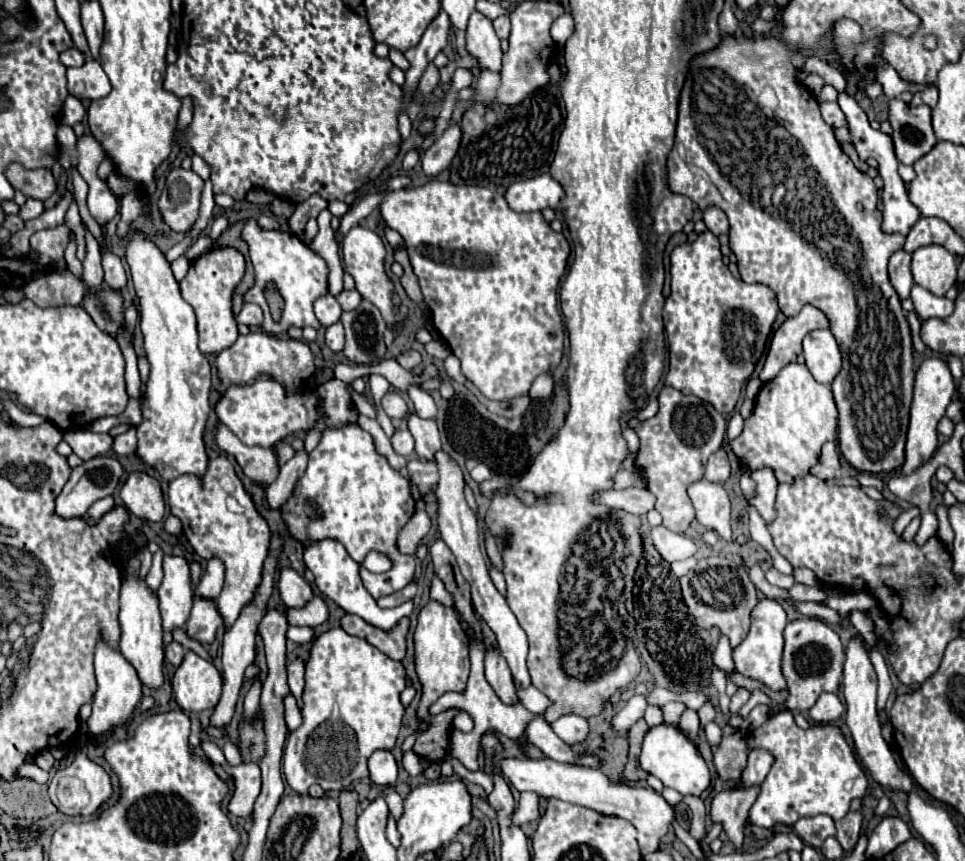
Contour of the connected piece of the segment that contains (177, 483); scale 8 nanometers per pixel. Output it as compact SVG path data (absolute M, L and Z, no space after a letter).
M218 456L208 462L204 478L182 474L168 484L170 512L180 518L188 542L204 560L220 558L224 562L224 588L216 600L216 608L230 630L242 608L256 598L256 586L262 582L262 566L268 556L270 530L266 520L254 508L250 494L244 490L230 460Z

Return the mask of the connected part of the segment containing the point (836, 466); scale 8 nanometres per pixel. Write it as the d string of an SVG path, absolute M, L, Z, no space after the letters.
M826 442L822 446L822 454L818 464L810 470L810 474L822 478L822 480L832 480L832 478L842 478L844 472L844 460L838 452L836 442Z

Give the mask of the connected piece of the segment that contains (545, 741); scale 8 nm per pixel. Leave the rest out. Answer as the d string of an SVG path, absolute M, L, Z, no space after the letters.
M534 716L526 728L524 728L526 738L538 746L546 756L550 756L556 762L564 762L564 764L582 764L582 766L598 766L598 760L594 756L578 756L568 744L564 744L554 730L550 728L550 724L546 724L546 720L542 720L542 716Z

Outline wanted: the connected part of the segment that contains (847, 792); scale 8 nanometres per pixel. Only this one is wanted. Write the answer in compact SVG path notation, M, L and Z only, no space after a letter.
M790 710L770 716L758 730L748 736L750 748L770 750L776 758L770 774L762 782L760 794L748 812L746 830L752 826L774 828L778 824L792 826L798 818L828 814L832 820L842 820L854 798L862 798L868 788L868 778L854 750L844 740L840 728L818 726L802 730L796 726Z

